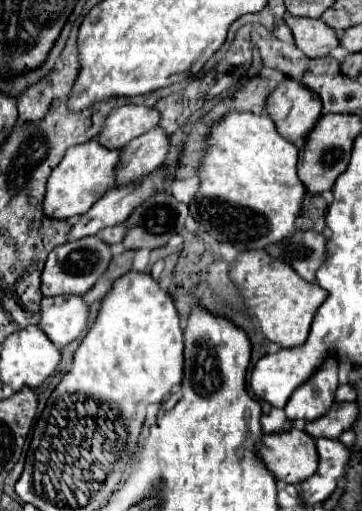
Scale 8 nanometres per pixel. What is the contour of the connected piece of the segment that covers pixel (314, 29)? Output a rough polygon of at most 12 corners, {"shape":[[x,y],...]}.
{"shape":[[286,18],[294,44],[310,58],[338,48],[320,18]]}

